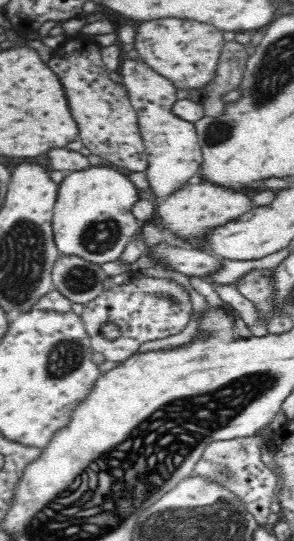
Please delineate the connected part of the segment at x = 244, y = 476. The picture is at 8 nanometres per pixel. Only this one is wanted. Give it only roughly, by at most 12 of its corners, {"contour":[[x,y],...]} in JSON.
{"contour":[[256,438],[212,441],[196,475],[268,523],[277,476]]}

